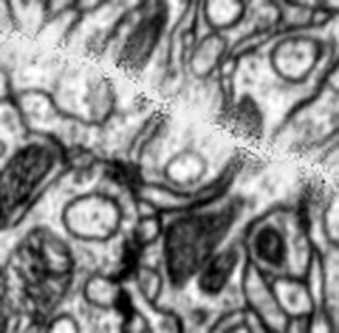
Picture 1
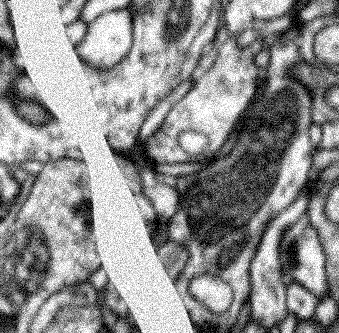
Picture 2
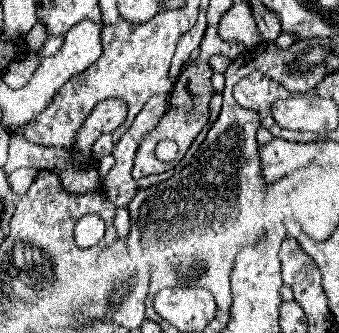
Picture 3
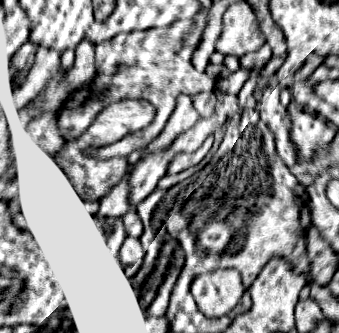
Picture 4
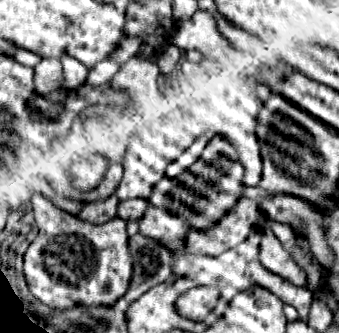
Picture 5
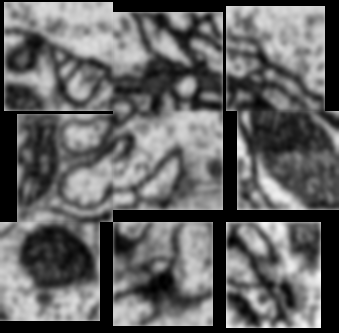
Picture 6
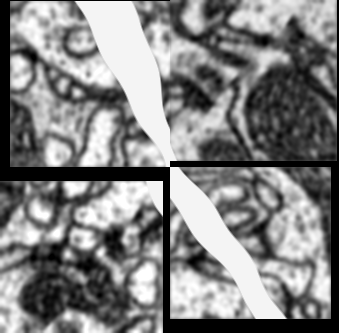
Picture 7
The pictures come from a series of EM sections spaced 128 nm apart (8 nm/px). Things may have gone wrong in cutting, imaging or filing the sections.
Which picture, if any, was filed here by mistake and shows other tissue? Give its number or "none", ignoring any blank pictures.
none

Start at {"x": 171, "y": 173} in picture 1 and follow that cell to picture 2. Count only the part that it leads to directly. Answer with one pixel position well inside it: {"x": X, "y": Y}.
{"x": 193, "y": 143}

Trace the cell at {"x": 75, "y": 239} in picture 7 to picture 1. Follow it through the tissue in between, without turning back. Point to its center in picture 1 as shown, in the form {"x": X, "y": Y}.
{"x": 148, "y": 230}

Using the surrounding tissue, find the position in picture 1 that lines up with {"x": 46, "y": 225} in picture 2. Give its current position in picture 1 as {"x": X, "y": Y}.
{"x": 58, "y": 234}

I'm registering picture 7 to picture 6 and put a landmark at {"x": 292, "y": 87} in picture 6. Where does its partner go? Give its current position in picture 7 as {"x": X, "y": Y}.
{"x": 331, "y": 55}

